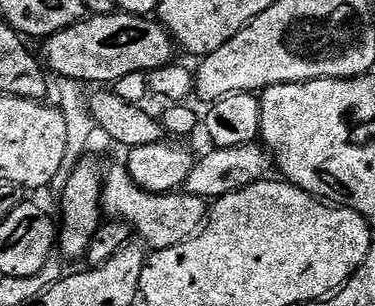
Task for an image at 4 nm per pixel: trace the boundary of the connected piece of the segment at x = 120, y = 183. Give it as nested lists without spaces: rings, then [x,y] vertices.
[[[124,165],[111,167],[104,175],[101,204],[106,215],[128,222],[136,237],[138,234],[150,251],[171,248],[187,241],[205,225],[207,217],[207,202],[202,195],[184,192],[147,194],[128,178]]]

